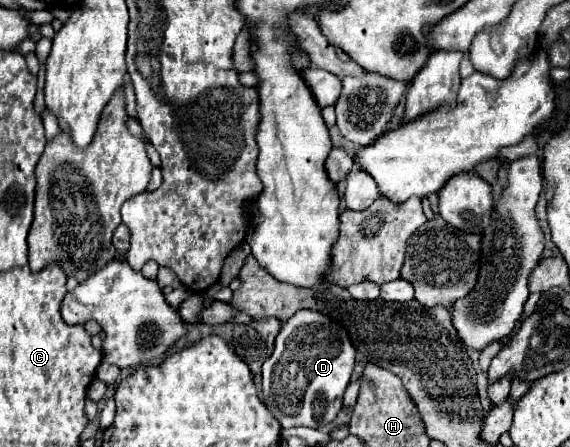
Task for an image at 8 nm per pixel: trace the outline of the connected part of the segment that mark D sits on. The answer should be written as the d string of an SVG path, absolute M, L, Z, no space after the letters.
M298 310L276 338L272 356L262 366L262 398L282 428L330 424L342 408L342 396L354 370L354 346L346 330L328 316L312 310Z

